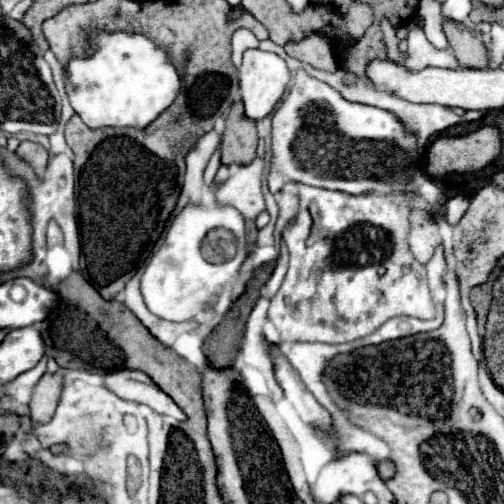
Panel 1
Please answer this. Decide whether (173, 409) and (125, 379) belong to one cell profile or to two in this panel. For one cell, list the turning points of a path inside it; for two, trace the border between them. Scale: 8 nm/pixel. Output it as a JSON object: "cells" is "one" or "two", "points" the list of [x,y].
{"cells":"one","points":[[145,394]]}

